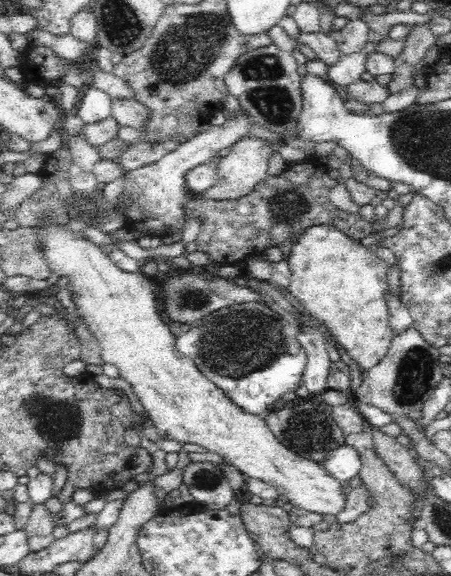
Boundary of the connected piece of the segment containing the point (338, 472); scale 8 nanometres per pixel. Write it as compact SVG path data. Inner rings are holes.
M347 444L331 450L319 464L327 471L329 476L339 479L343 484L357 476L362 468L359 452Z

